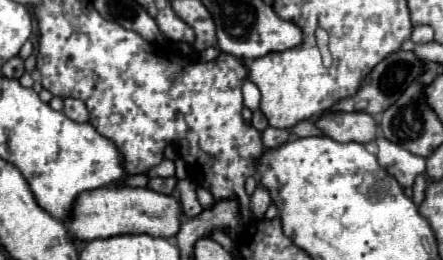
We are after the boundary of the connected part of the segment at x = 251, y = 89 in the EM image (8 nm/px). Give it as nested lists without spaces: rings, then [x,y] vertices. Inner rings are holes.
[[[245,81],[243,83],[243,101],[245,101],[245,107],[249,107],[251,111],[259,107],[259,99],[261,99],[261,93],[257,89],[257,85],[253,81]]]

